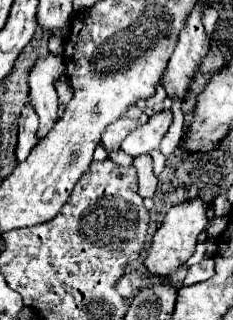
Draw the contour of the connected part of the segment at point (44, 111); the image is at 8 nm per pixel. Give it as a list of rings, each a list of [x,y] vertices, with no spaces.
[[[38,60],[30,72],[30,102],[40,116],[38,140],[42,140],[58,120],[58,96],[54,80],[64,74],[62,60]]]

